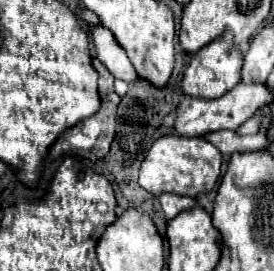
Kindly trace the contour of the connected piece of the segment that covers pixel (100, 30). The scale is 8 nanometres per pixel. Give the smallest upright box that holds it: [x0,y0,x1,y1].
[90,25,138,83]

